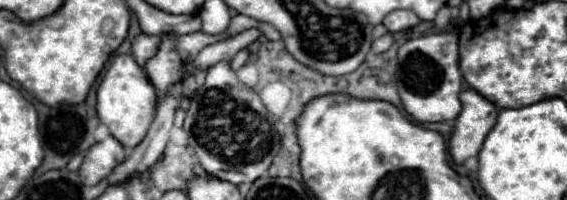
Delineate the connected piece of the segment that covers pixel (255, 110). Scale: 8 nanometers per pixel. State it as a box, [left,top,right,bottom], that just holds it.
[184,60,280,184]

